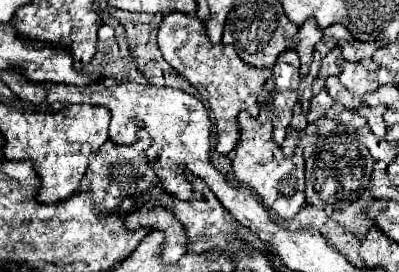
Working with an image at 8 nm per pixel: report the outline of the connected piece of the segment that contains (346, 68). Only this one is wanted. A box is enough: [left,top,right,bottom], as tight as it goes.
[338,57,378,95]

